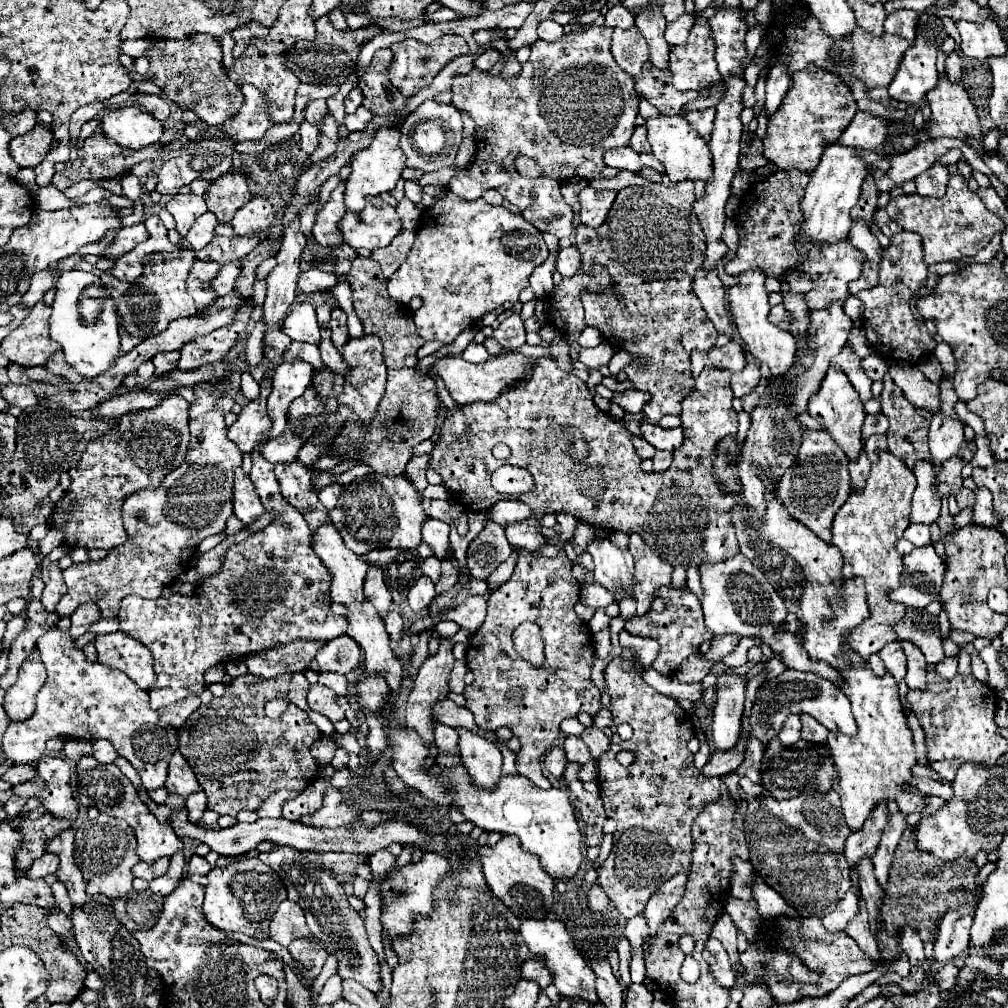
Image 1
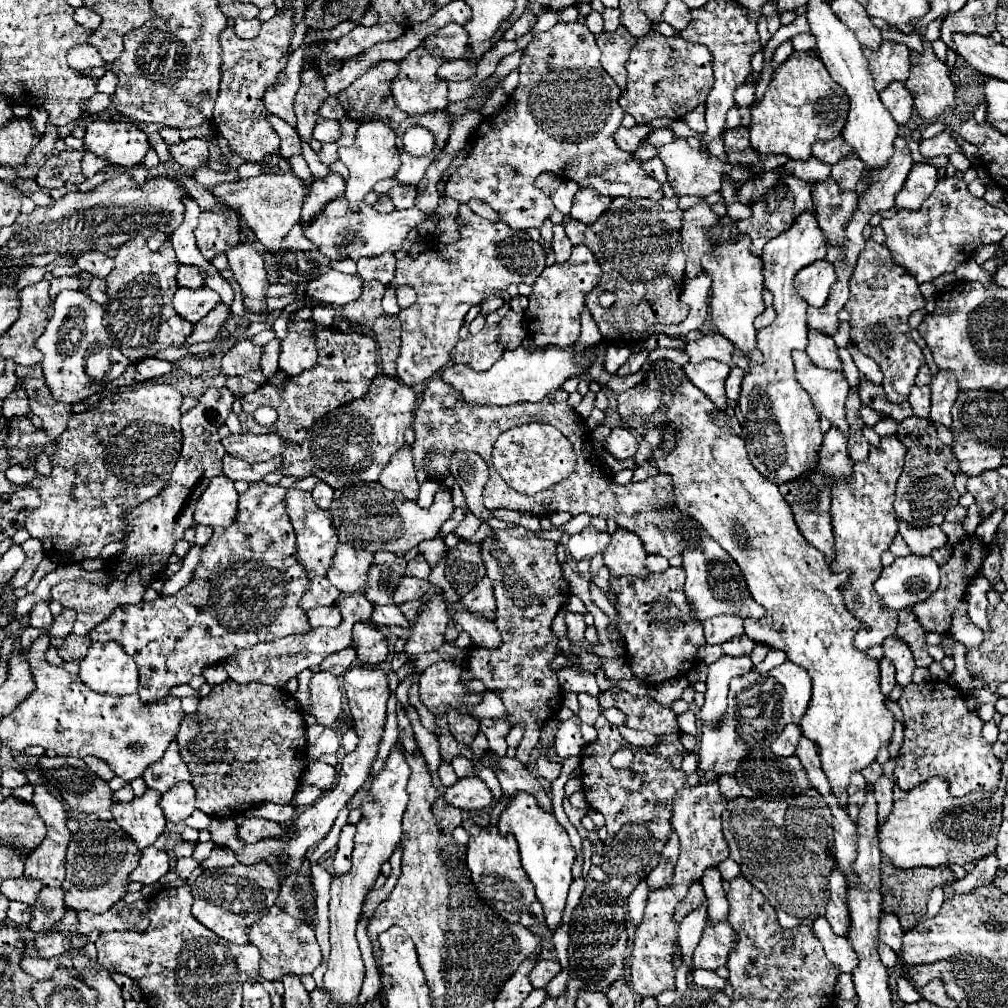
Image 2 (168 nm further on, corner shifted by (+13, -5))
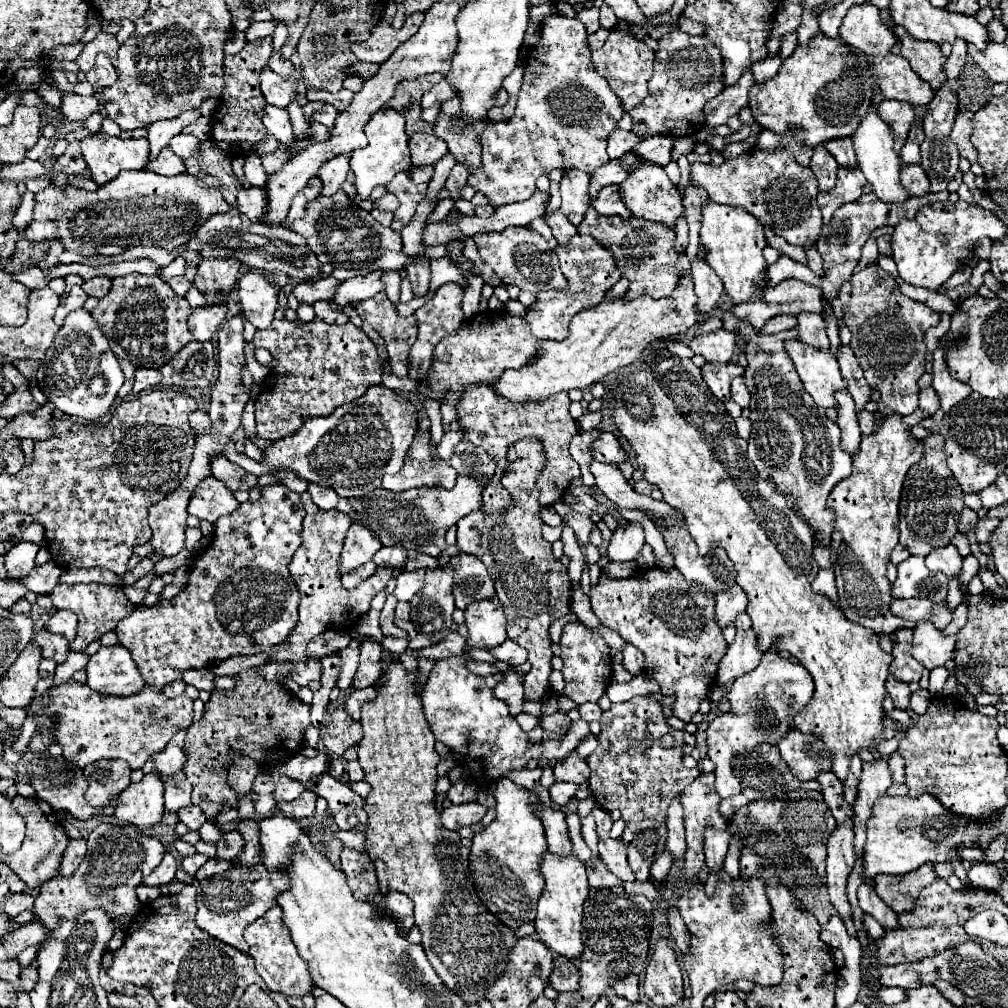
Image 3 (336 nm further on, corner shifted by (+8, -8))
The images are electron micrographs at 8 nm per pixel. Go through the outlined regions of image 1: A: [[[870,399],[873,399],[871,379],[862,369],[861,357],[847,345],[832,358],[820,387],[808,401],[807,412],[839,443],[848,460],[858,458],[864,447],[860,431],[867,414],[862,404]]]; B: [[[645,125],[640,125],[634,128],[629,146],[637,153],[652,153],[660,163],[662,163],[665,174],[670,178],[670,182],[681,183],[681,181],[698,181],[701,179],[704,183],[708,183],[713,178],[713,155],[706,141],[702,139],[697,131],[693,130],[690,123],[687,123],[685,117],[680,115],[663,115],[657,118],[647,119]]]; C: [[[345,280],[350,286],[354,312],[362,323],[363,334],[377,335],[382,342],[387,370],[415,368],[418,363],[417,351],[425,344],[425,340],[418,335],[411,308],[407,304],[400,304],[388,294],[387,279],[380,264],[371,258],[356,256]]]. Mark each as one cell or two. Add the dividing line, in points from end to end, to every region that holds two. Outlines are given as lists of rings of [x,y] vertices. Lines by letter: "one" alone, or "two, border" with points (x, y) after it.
A: two, border (831, 364), (835, 364), (843, 372), (862, 402)
B: two, border (645, 125), (646, 137), (651, 152)
C: one

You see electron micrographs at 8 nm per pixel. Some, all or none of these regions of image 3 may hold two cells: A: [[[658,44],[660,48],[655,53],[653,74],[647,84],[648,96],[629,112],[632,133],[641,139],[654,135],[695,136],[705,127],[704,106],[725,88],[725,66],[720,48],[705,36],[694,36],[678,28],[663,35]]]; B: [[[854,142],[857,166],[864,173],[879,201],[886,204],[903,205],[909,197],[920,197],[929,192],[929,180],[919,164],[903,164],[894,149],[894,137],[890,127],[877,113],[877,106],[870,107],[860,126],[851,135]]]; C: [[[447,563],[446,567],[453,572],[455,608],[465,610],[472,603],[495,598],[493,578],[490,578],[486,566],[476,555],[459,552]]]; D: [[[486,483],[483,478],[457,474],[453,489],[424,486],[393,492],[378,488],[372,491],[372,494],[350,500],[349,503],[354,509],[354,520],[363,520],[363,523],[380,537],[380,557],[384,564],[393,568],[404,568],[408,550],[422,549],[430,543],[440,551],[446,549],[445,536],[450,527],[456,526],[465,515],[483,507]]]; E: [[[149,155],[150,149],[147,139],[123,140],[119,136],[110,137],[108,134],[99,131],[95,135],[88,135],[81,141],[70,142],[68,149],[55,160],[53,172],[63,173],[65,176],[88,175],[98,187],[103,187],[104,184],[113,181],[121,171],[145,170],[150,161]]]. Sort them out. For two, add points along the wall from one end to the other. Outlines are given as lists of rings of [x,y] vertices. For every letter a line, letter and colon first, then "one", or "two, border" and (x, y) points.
A: one
B: two, border (903, 164), (899, 168), (899, 179), (903, 188), (911, 196)
C: one
D: two, border (382, 546), (396, 545), (407, 550)
E: two, border (80, 141), (80, 153), (87, 167), (88, 174)

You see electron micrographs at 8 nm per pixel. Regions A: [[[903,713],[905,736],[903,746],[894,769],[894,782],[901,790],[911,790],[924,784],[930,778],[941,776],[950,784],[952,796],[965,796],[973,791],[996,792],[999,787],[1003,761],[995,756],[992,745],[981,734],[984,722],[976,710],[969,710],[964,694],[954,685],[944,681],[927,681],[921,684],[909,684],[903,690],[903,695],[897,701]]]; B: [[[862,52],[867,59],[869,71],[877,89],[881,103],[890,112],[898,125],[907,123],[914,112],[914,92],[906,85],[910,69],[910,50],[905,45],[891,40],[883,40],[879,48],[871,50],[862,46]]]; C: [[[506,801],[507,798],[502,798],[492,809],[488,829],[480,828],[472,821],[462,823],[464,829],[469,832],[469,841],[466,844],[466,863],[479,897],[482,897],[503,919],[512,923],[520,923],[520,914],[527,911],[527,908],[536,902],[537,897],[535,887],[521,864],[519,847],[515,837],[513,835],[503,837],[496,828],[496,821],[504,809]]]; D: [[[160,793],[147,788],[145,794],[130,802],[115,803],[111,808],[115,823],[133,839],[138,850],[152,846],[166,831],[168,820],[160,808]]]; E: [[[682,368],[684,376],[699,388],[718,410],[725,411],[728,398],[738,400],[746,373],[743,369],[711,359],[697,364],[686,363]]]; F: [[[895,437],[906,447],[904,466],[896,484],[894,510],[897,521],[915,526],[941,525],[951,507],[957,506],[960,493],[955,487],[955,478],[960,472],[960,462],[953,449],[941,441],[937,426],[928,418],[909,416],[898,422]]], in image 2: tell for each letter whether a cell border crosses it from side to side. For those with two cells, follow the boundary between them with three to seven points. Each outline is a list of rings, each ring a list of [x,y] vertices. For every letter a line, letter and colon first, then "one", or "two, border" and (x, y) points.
A: one
B: two, border (905, 83), (893, 80), (878, 92)
C: one
D: one
E: two, border (731, 367), (723, 382), (727, 398)
F: one

